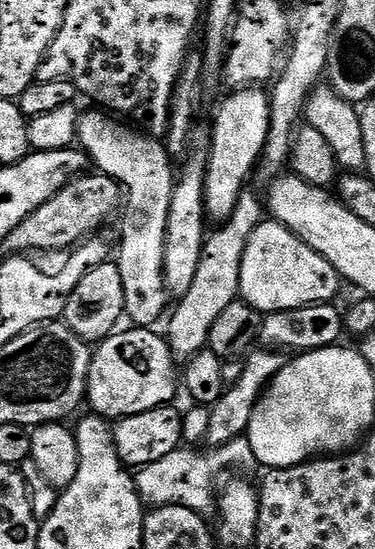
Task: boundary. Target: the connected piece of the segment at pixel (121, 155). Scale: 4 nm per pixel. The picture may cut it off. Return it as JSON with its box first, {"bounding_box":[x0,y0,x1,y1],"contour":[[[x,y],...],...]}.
{"bounding_box":[78,109,174,329],"contour":[[[100,109],[84,111],[80,117],[78,143],[94,164],[95,170],[108,175],[126,192],[124,224],[120,227],[120,259],[124,290],[124,314],[135,326],[145,329],[164,311],[168,295],[164,289],[164,241],[166,217],[174,186],[174,167],[165,144]]]}

